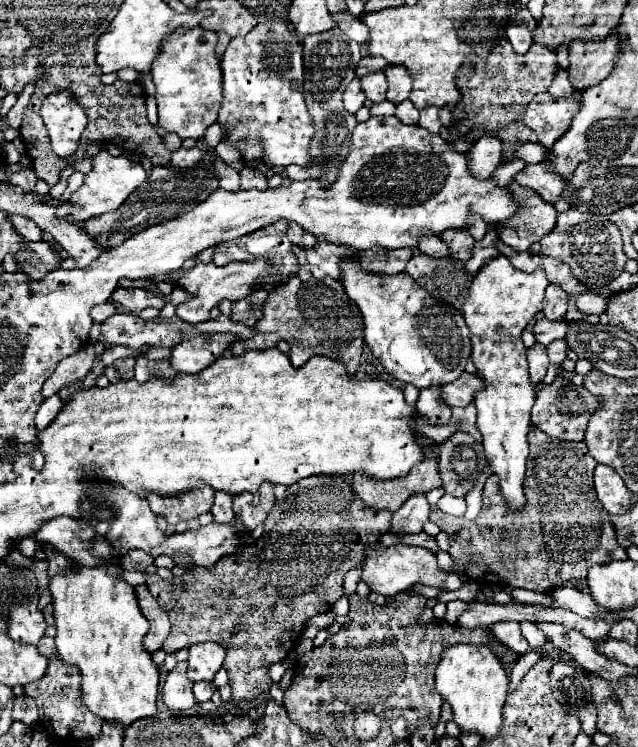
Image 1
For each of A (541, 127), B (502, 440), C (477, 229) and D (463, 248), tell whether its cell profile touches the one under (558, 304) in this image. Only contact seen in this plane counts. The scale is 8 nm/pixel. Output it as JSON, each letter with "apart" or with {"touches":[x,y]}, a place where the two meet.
{"A":"apart","B":{"touches":[544,296]},"C":"apart","D":"apart"}

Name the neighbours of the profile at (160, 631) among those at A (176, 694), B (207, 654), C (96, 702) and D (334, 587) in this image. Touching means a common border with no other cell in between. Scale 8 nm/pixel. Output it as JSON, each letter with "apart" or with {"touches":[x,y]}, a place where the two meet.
{"A":"apart","B":"apart","C":{"touches":[144,617]},"D":{"touches":[164,611]}}

